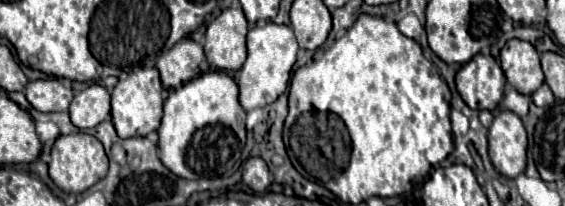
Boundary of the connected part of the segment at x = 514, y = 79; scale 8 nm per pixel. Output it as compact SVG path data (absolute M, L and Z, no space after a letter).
M510 39L500 51L500 65L507 83L522 95L532 95L544 83L540 57L528 41Z

